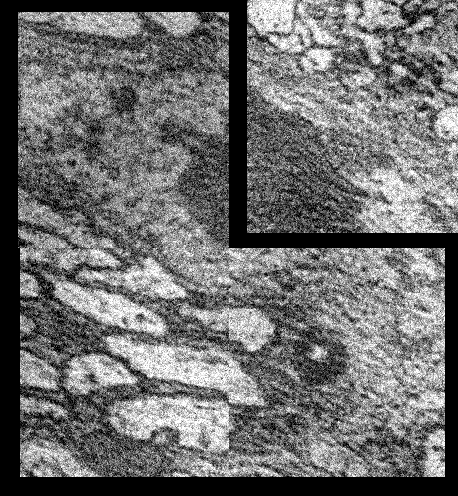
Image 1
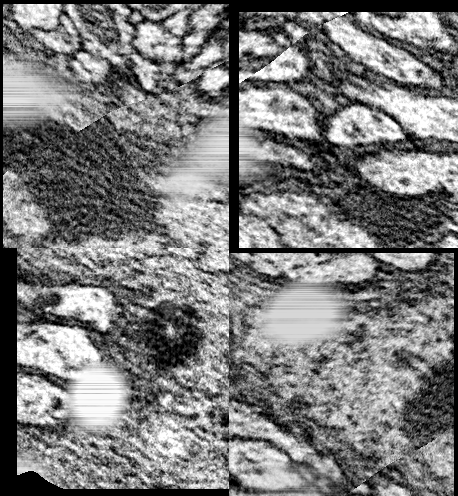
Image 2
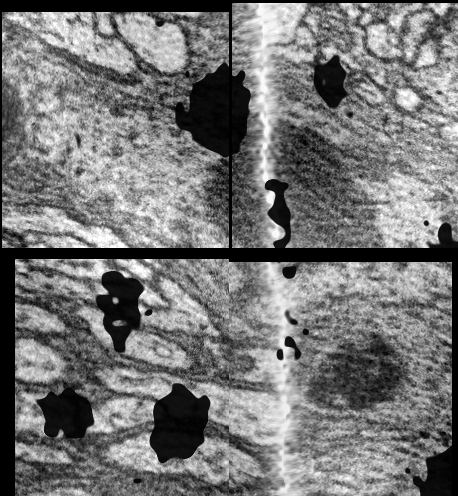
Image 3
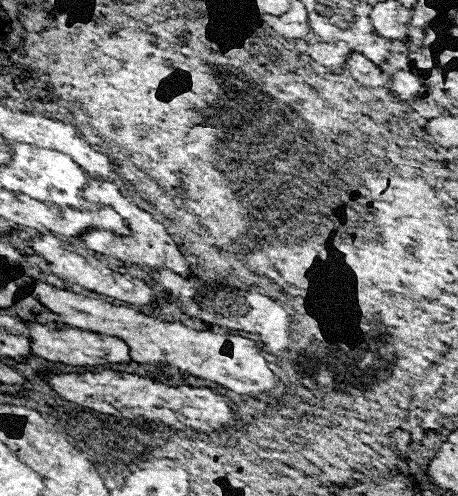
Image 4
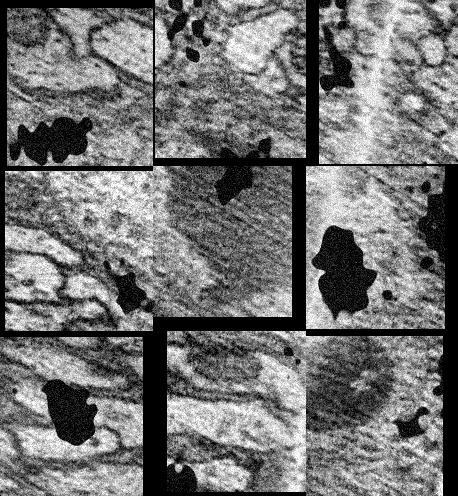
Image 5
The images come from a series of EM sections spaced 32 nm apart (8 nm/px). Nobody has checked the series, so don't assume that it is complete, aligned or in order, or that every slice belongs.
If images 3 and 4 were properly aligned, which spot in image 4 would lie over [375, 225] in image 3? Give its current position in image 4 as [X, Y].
[378, 223]

